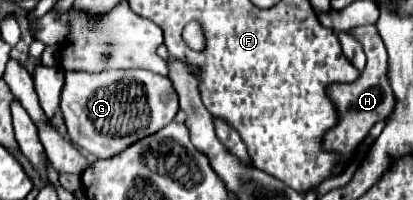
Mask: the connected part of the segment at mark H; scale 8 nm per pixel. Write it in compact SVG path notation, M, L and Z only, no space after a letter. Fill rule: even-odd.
M375 26L353 28L353 30L349 30L349 34L353 34L359 42L363 42L363 50L367 54L367 64L365 64L365 70L359 76L359 80L355 80L353 84L327 88L327 94L331 96L331 100L337 106L337 112L339 112L339 124L325 134L325 148L343 154L343 162L337 166L337 172L341 172L343 166L347 164L347 160L353 158L353 154L363 144L371 126L379 120L385 120L395 106L395 94L393 94L389 78L387 78L387 70L389 70L387 50L383 46L383 40L379 38L377 28Z

